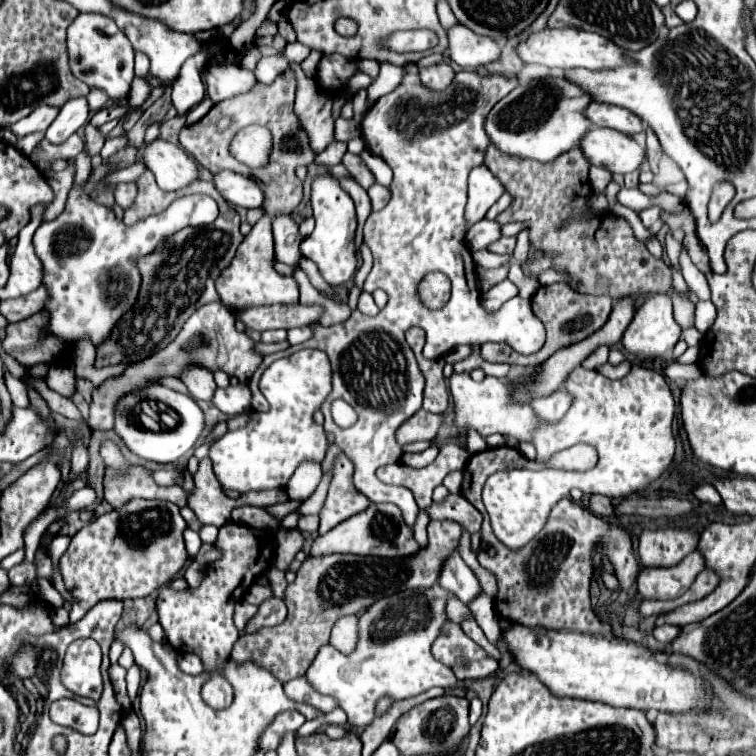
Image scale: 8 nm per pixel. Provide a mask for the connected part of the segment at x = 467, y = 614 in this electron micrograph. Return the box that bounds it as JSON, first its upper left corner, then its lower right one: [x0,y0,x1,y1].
[447,597,473,625]

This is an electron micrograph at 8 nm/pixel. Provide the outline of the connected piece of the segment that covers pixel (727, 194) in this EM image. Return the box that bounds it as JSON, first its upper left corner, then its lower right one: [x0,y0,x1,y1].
[709,183,735,223]

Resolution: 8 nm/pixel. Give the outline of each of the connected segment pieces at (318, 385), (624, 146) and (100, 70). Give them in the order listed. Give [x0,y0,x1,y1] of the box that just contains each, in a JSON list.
[[209,349,331,493],[579,127,647,175],[69,13,135,101]]

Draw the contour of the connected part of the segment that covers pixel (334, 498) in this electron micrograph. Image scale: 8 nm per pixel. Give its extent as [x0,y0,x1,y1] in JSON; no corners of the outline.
[319,455,369,535]

